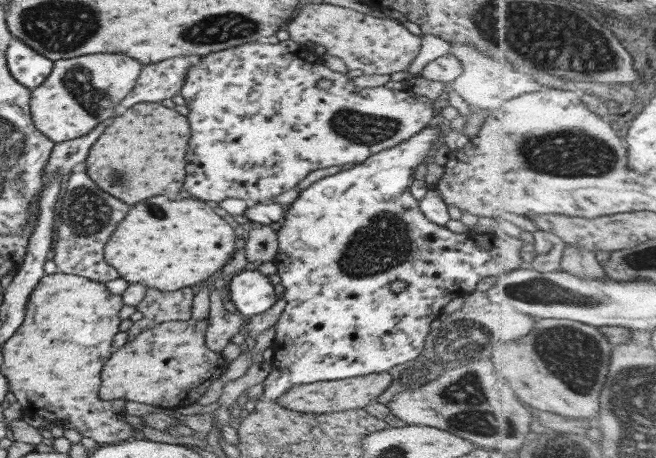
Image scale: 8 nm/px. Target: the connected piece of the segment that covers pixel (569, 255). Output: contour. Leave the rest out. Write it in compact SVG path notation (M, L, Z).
M568 245L563 256L562 267L564 271L574 273L587 280L610 277L605 266L601 265L598 260L596 253L586 248Z

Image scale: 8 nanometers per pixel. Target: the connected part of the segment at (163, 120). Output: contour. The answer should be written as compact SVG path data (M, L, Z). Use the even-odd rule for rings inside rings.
M140 103L126 110L122 116L114 118L114 122L104 130L104 134L96 140L96 144L90 148L88 154L88 166L85 173L90 174L90 178L104 190L110 192L112 196L120 198L126 204L136 204L142 202L144 198L152 196L168 196L176 198L178 192L182 190L184 184L184 166L186 166L186 150L188 150L188 138L190 138L190 126L186 122L188 118L178 114L172 108L166 108L162 104Z

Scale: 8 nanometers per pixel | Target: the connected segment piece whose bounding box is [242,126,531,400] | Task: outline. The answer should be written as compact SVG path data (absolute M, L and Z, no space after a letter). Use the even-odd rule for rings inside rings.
M428 126L420 133L412 136L410 139L389 149L382 150L366 159L365 162L350 168L342 170L337 174L321 178L305 188L287 204L287 209L283 214L282 225L278 230L278 252L271 260L276 266L277 274L280 276L280 283L284 286L284 297L278 299L268 310L263 313L247 317L247 323L243 326L242 333L246 334L248 343L252 345L255 338L272 328L276 327L276 335L273 339L273 362L270 375L264 380L263 398L275 400L276 397L283 395L288 389L298 385L315 383L318 381L343 380L346 378L365 377L370 374L388 373L390 368L404 364L408 360L414 360L422 354L424 340L430 332L430 323L434 319L444 318L443 308L454 298L472 294L476 285L487 277L494 278L496 275L509 275L513 270L521 269L528 264L527 249L531 239L524 234L518 226L511 224L500 224L498 226L485 226L480 232L467 231L464 234L456 234L447 229L430 222L419 209L419 201L412 197L410 186L414 182L414 172L420 164L426 162L426 156L432 153L439 145L441 131L439 127ZM395 280L406 281L408 287L400 293L393 292L390 284Z

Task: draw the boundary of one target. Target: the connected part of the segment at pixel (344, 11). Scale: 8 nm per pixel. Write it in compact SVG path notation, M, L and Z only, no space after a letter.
M303 2L287 23L292 44L312 41L324 46L326 53L340 58L348 70L363 70L364 74L394 74L406 71L418 56L422 35L414 35L399 21L363 14L356 10L329 3Z

